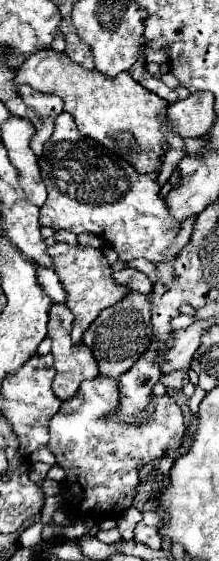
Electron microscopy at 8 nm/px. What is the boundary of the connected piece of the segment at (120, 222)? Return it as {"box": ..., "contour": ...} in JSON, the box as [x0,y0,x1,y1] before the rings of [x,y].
{"box":[40,112,180,264],"contour":[[[68,112],[56,118],[54,134],[44,144],[40,156],[40,172],[48,188],[48,200],[40,208],[42,226],[68,228],[76,234],[92,232],[104,238],[124,262],[146,258],[160,264],[176,258],[168,252],[180,226],[172,220],[166,202],[158,196],[160,186],[156,184],[156,174],[136,174],[126,160],[82,136]]]}

